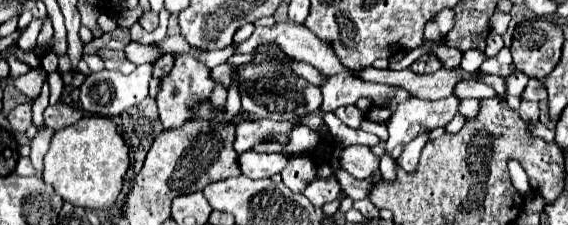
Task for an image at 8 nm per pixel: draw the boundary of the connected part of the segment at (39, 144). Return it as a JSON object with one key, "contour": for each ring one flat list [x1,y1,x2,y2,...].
{"contour":[[47,128,47,130,39,132,31,142,31,162,33,162,33,168,35,168,35,176,43,174,43,156,49,148,51,136,53,136,53,130]]}

